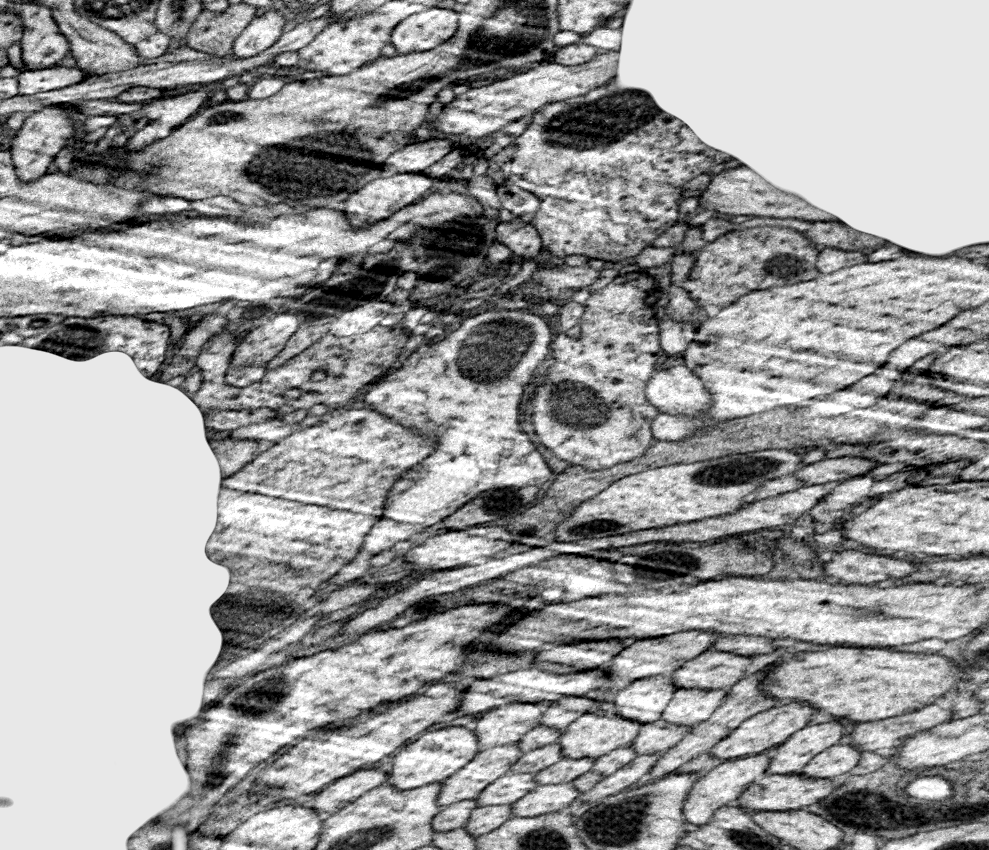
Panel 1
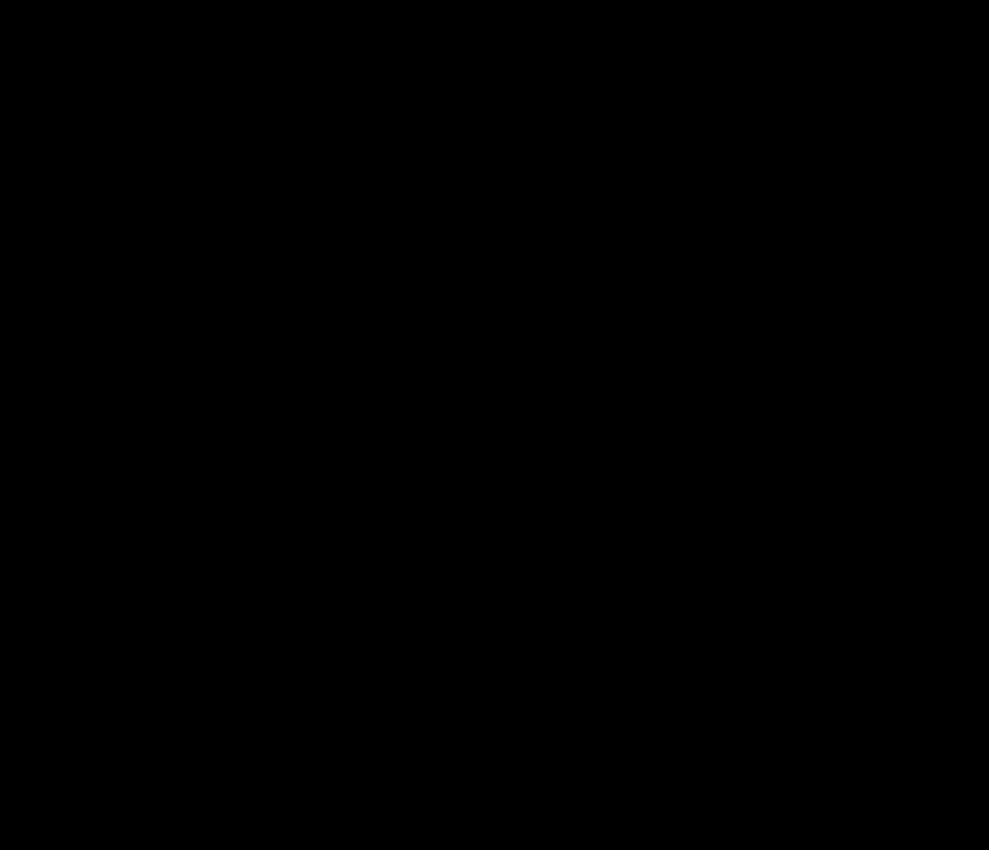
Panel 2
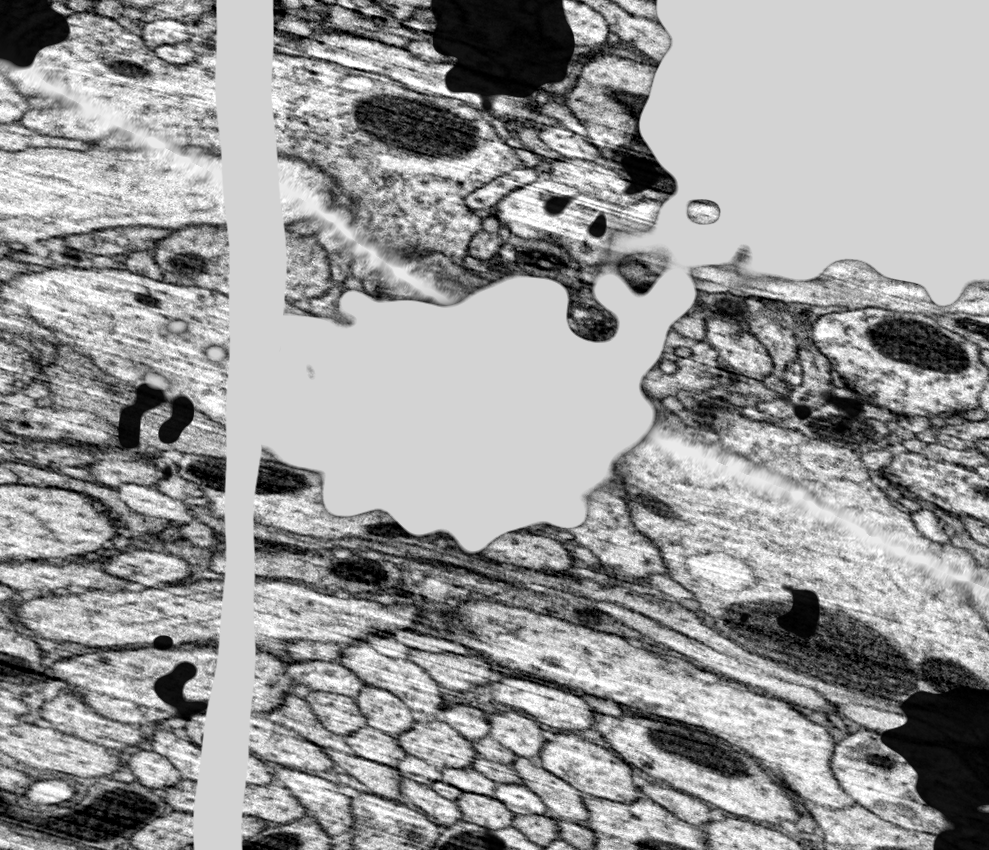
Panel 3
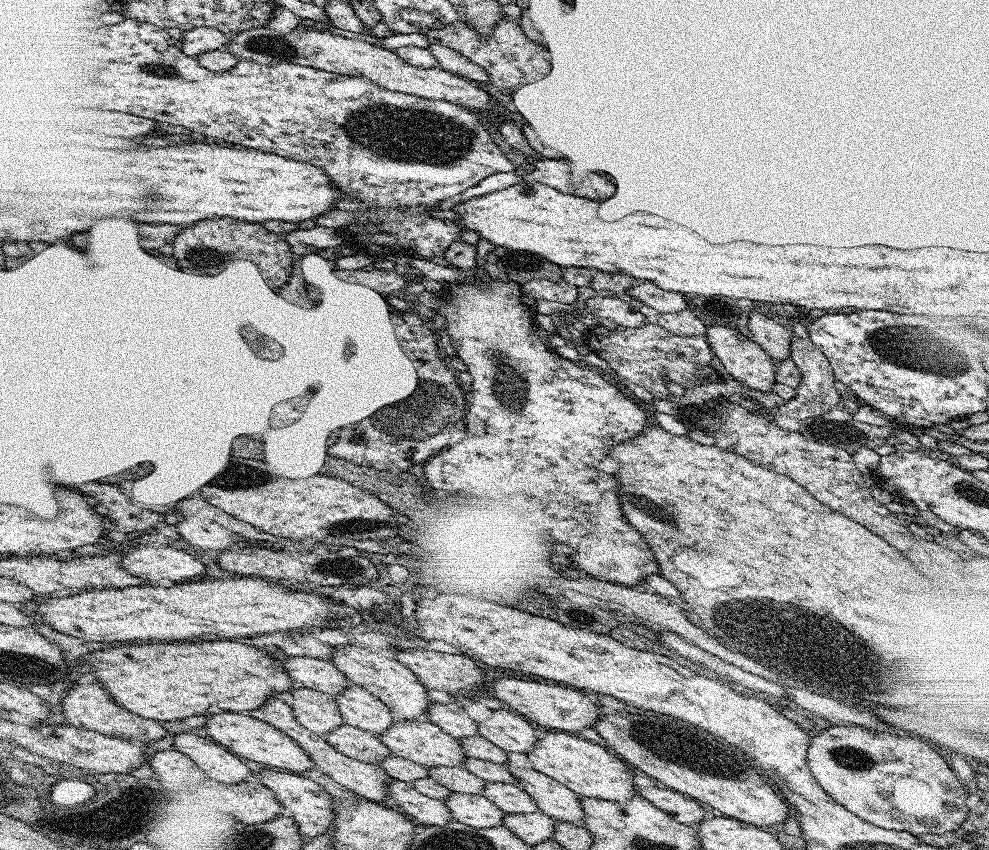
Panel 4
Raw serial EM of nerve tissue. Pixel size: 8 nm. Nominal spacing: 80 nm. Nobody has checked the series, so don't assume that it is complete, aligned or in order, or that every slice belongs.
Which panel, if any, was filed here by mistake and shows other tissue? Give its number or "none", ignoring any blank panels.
none

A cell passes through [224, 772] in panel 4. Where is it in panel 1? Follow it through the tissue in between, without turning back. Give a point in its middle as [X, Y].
[790, 758]

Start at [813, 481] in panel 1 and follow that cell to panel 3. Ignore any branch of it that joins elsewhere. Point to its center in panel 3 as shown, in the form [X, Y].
[111, 473]

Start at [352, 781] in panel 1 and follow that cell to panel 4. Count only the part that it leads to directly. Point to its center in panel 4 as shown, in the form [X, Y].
[681, 808]

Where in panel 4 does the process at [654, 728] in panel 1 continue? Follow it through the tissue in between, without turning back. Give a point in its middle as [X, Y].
[351, 741]

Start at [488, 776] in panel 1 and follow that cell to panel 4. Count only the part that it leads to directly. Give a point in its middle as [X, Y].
[558, 801]

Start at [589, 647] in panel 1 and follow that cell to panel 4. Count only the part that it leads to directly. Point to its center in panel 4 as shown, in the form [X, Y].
[450, 672]

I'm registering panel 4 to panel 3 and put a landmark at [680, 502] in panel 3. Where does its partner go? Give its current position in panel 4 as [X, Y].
[663, 498]

